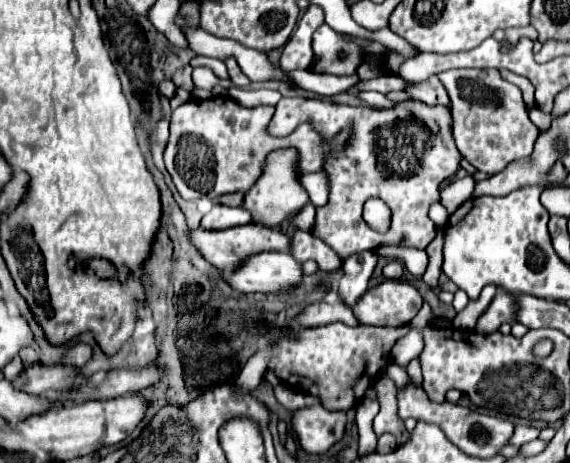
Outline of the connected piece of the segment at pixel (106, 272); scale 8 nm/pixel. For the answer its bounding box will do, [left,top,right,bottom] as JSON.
[88,259,116,279]

